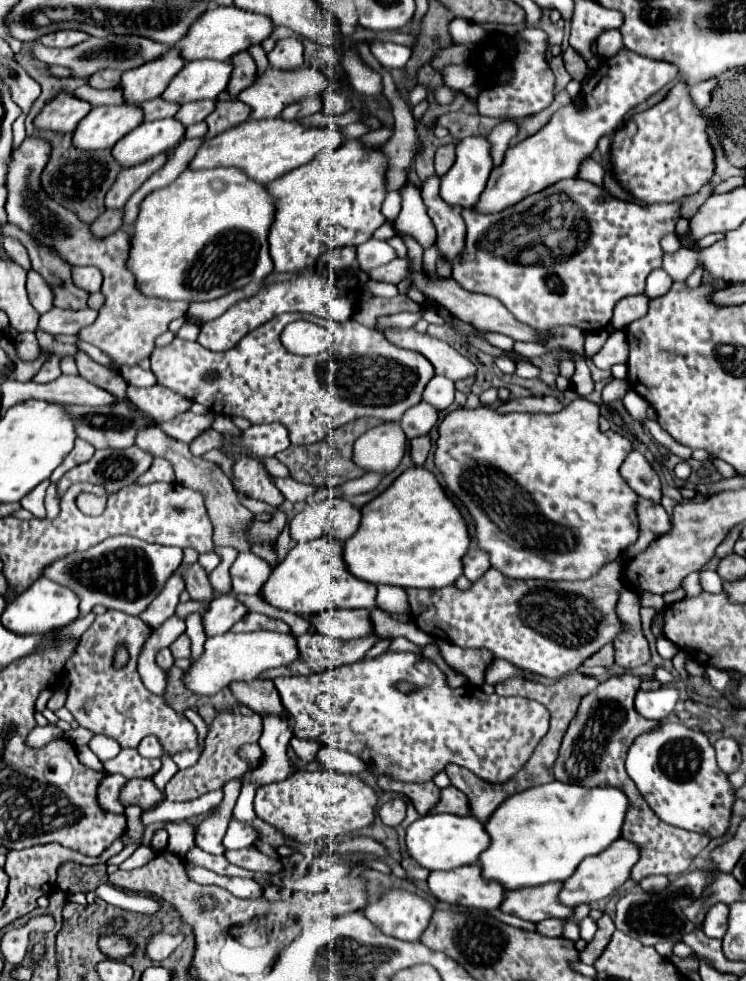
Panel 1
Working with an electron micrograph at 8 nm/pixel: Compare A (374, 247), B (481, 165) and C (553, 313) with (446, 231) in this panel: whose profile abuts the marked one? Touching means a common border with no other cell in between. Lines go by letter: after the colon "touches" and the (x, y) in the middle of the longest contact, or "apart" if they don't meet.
A: apart
B: touches (444, 200)
C: touches (465, 235)

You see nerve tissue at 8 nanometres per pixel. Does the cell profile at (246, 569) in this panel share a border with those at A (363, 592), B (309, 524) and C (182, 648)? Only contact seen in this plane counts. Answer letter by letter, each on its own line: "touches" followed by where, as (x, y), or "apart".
A: touches (266, 580)
B: apart
C: apart

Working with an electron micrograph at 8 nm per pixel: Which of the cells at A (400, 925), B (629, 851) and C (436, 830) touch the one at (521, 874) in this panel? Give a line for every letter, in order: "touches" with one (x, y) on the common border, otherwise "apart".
A: apart
B: touches (591, 855)
C: touches (489, 842)

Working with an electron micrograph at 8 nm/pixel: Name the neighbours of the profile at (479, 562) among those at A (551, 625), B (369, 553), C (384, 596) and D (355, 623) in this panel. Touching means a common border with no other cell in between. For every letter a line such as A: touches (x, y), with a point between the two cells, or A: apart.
A: touches (482, 575)
B: touches (463, 560)
C: apart
D: apart

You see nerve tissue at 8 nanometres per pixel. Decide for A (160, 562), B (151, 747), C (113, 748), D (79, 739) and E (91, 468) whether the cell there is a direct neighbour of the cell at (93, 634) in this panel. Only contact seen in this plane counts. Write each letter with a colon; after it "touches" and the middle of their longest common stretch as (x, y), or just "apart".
A: touches (123, 612)
B: touches (155, 737)
C: touches (109, 737)
D: touches (86, 728)
E: apart

